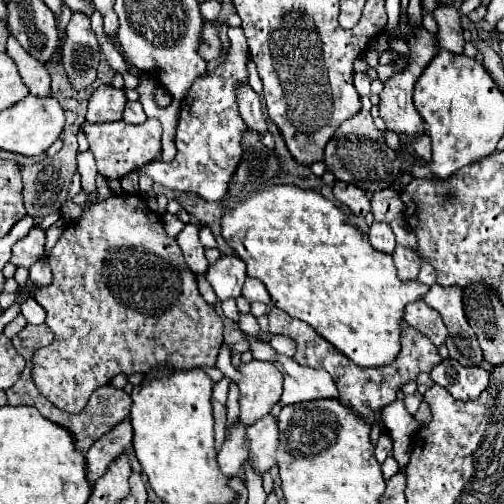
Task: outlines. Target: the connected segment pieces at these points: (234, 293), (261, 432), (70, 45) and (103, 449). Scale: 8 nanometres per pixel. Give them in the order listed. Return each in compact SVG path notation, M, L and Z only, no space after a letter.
M220 255L220 259L212 263L210 269L206 271L206 279L210 281L220 301L230 299L230 297L236 299L242 295L242 285L246 279L246 265L236 255Z
M272 415L262 417L246 429L250 441L250 461L252 467L260 473L272 469L278 463L278 419Z
M72 13L66 25L62 63L76 89L86 89L96 79L100 47L94 31L90 29L90 17L86 17L84 13Z
M128 417L126 421L122 421L122 425L118 425L118 429L114 429L114 433L108 433L106 437L102 437L102 441L96 441L86 451L90 483L94 483L106 473L108 465L114 461L114 457L118 457L118 453L126 453L132 447L132 437L134 431Z

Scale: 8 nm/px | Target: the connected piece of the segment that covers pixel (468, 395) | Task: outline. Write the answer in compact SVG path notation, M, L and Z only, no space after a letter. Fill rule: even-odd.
M444 359L430 371L434 383L444 387L454 399L470 401L476 399L486 387L490 371L482 367L462 367L454 359Z

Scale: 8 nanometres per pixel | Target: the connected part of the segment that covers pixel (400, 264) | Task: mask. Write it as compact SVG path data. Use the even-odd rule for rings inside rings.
M396 245L392 257L394 257L396 269L398 269L398 277L400 277L402 281L416 279L418 269L420 269L420 257L418 257L418 253L416 253L412 247Z

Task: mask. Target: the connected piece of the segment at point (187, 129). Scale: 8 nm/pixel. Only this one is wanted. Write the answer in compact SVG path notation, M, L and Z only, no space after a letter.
M228 27L230 37L230 51L226 61L216 67L214 73L206 73L200 77L182 99L178 131L176 131L176 159L172 163L152 163L148 167L140 167L138 175L148 175L154 183L172 189L172 191L186 191L200 195L206 201L222 201L228 189L228 181L242 157L240 139L242 133L248 129L242 121L238 107L236 107L236 85L248 79L246 71L246 55L248 45L242 27Z

